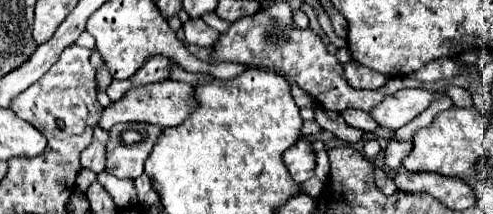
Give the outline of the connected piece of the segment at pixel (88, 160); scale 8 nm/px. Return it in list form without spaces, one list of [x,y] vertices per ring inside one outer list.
[[[98,125],[94,127],[94,141],[92,145],[82,153],[82,167],[100,173],[106,167],[106,141],[108,141],[108,131],[100,129]]]

